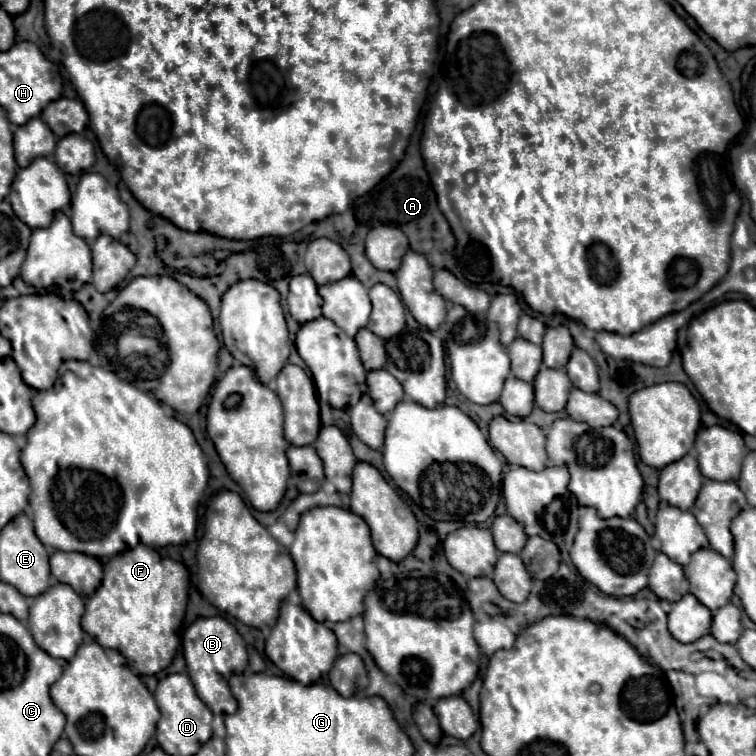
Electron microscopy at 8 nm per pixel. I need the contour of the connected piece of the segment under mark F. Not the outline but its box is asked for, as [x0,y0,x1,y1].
[82,544,188,676]

